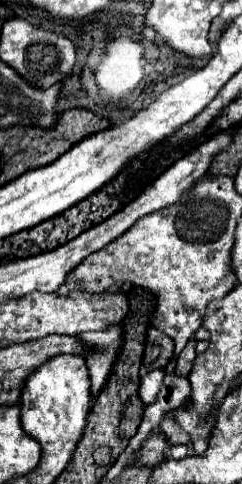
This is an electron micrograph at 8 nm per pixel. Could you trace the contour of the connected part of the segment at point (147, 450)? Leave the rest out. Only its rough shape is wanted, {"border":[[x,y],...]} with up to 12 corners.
{"border":[[153,430],[133,452],[133,466],[163,462],[173,444],[161,430]]}

